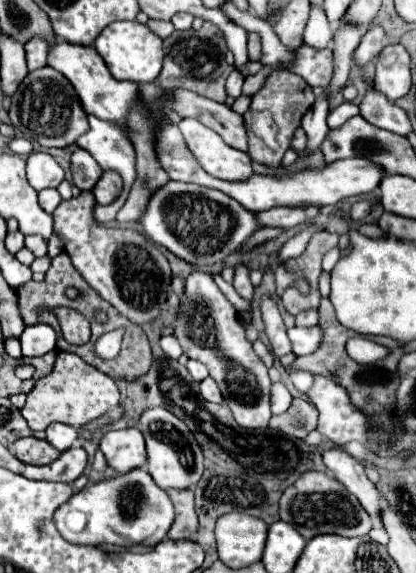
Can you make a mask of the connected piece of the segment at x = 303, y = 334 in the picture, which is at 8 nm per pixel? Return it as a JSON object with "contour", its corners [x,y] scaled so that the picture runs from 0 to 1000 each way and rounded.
{"contour":[[[755,569],[755,572],[697,572],[692,590],[702,597],[702,614],[712,621],[731,621],[731,618],[750,618],[764,607],[764,597],[774,593],[774,579],[764,576],[764,569]]]}

